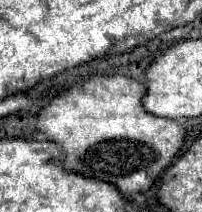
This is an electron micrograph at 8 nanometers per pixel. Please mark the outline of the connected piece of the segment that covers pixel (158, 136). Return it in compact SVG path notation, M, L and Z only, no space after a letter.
M95 75L83 81L83 85L71 85L67 91L49 99L49 103L35 115L37 131L45 133L49 141L57 143L63 149L63 169L111 183L117 187L121 195L131 195L143 189L149 189L161 175L163 169L169 167L173 157L183 145L185 129L171 119L153 117L141 105L141 97L145 89L131 77L125 75Z

